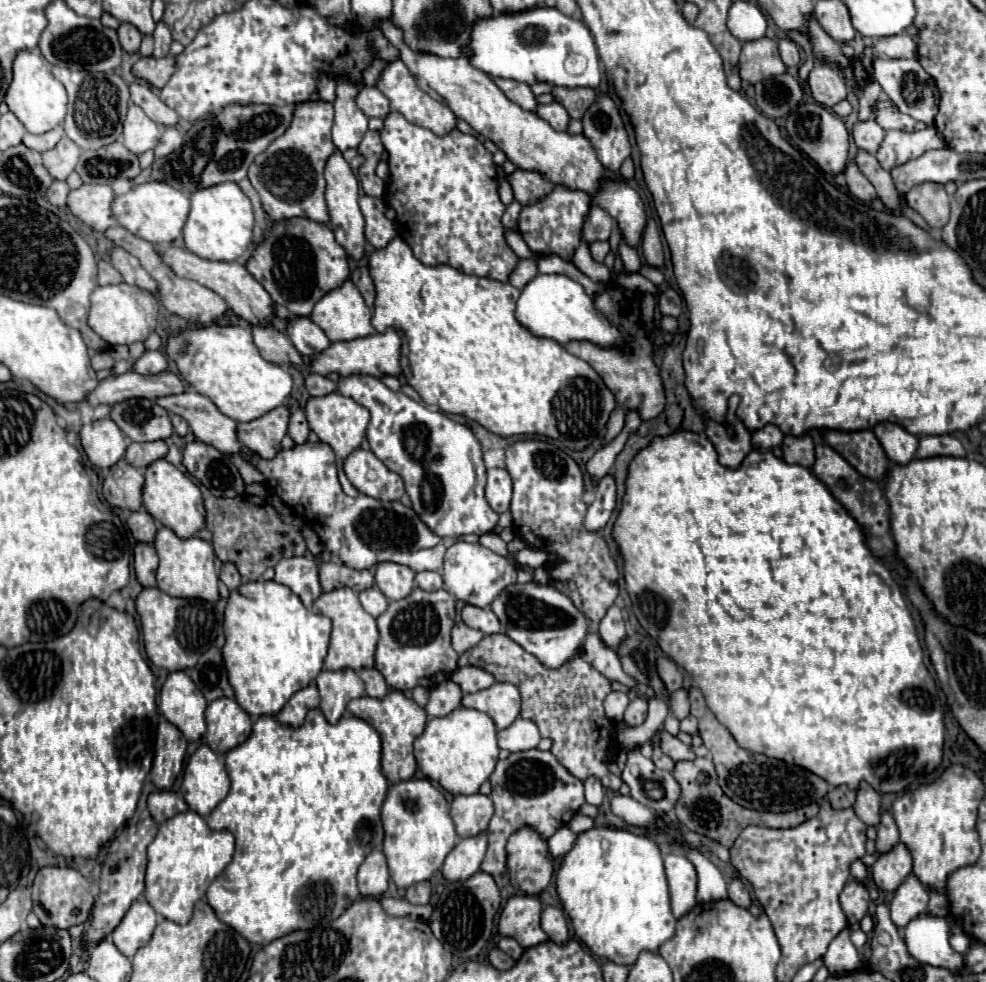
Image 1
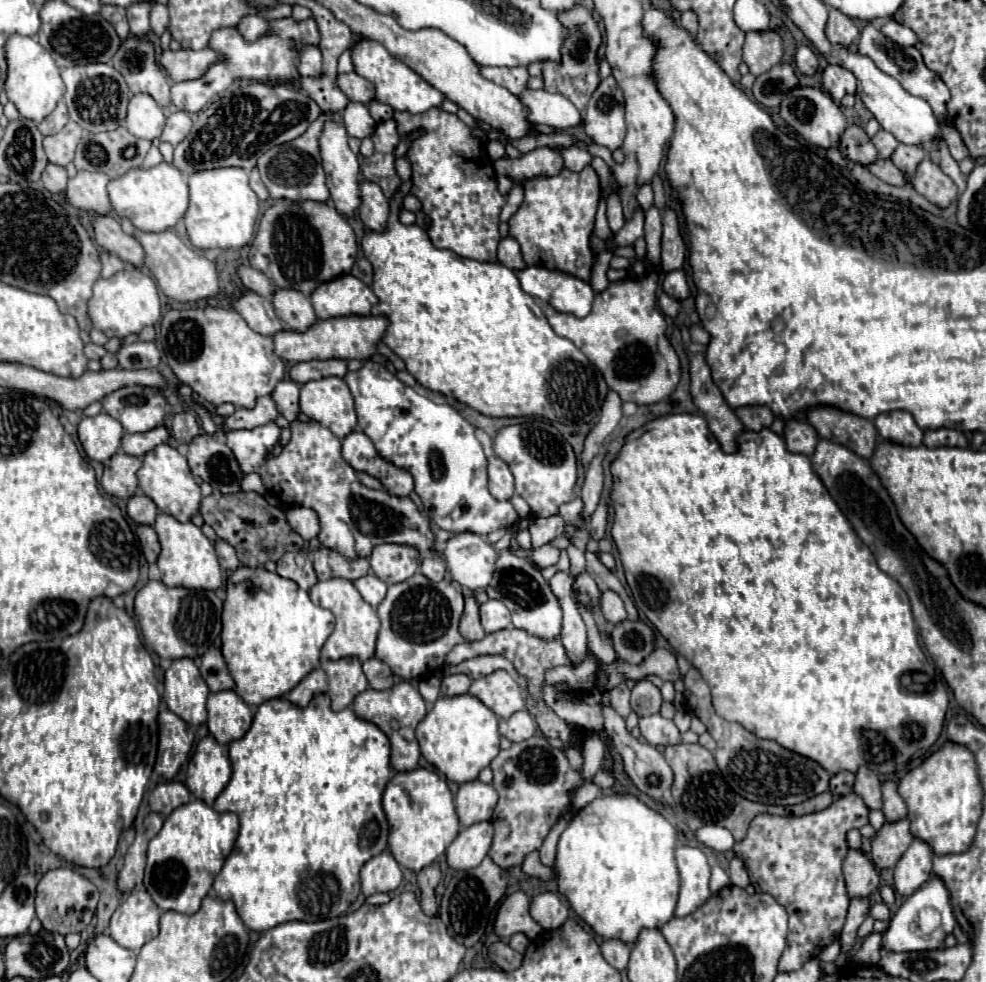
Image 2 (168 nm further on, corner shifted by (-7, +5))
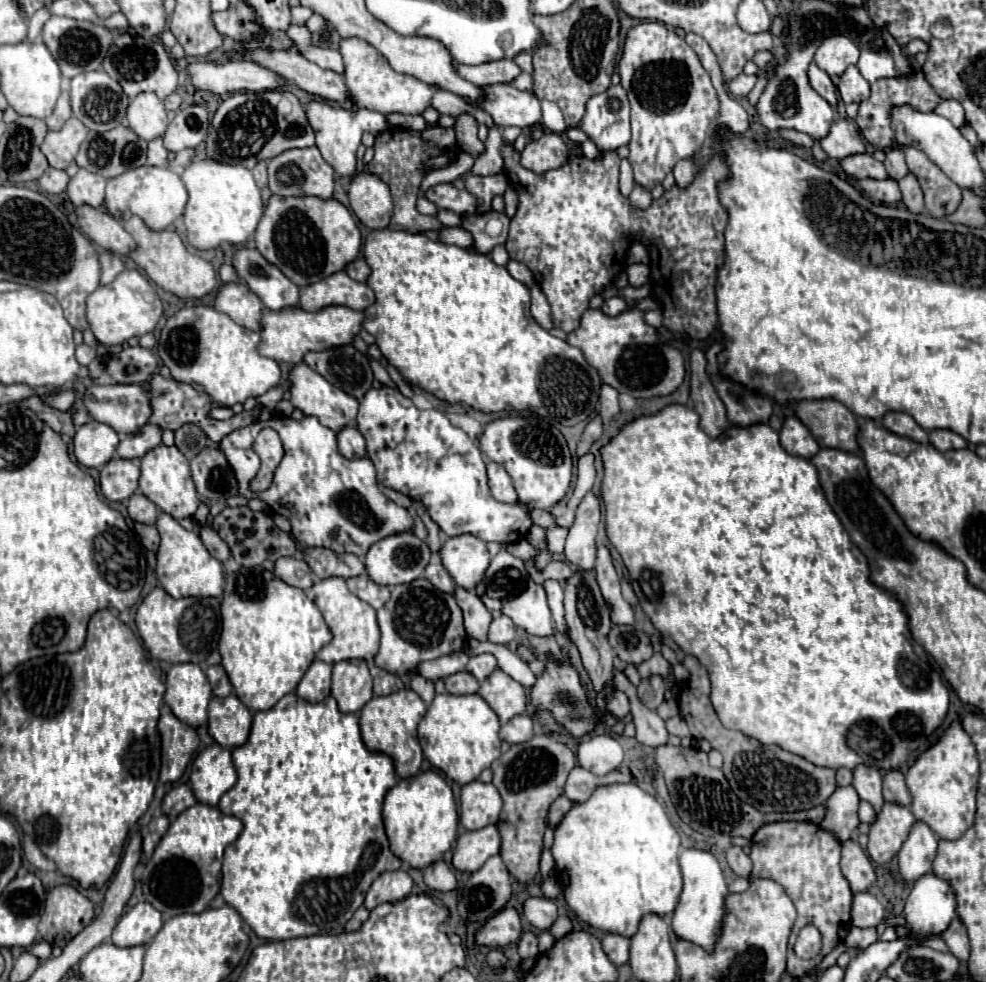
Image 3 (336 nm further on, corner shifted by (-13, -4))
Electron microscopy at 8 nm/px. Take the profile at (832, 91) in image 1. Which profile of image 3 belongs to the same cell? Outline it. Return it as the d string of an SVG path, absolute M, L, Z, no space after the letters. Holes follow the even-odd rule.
M849 66L845 70L837 88L839 88L839 94L845 104L851 104L851 102L859 104L869 98L869 82L861 76L857 66Z

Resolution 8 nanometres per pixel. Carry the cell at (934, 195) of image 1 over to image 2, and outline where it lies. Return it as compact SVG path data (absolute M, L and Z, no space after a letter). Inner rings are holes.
M925 157L919 163L911 185L929 203L933 203L941 209L947 209L951 203L955 203L957 195L959 195L957 185L951 181L951 177L947 177L941 171L941 167L935 161L931 161L929 157Z

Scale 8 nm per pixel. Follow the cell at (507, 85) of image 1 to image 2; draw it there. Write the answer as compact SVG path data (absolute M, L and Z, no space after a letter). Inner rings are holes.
M481 67L481 73L489 81L509 89L513 95L521 95L529 83L529 73L525 67Z

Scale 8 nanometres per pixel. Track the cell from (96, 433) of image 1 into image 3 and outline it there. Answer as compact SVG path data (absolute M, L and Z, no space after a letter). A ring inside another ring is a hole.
M89 420L75 432L73 454L79 464L89 468L101 468L113 458L117 444L119 436L111 426Z

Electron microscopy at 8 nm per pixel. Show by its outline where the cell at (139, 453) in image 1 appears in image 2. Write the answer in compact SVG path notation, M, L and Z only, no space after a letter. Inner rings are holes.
M159 425L147 433L135 433L135 435L125 435L121 441L121 449L127 455L135 455L135 457L143 457L147 455L151 449L155 449L157 445L167 443L169 439L169 431L165 429L165 425Z

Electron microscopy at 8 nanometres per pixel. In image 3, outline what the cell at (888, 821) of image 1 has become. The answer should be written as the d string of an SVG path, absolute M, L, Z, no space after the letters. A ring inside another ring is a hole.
M889 770L883 776L883 798L887 802L895 802L895 804L901 804L901 806L911 804L911 794L907 790L905 776L903 776L901 770Z

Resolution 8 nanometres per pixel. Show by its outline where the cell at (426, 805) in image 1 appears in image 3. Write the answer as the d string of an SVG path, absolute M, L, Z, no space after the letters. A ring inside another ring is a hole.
M435 770L419 772L387 790L383 802L385 832L395 856L411 868L427 868L439 860L457 838L457 806L451 786Z

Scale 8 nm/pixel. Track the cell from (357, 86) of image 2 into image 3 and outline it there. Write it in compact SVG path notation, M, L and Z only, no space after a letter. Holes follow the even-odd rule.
M245 50L241 60L255 62L263 68L269 68L283 78L295 82L301 90L321 96L325 100L343 102L349 98L349 92L345 88L343 76L325 68L319 68L317 64L305 60L297 50Z

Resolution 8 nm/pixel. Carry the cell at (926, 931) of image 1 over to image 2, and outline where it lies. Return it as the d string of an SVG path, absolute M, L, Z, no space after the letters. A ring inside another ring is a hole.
M939 877L923 883L917 893L905 899L897 915L891 919L889 929L883 933L883 945L891 951L935 951L943 949L943 941L953 933L957 921L953 917L949 891ZM935 913L935 915L933 915ZM939 915L939 917L937 917Z

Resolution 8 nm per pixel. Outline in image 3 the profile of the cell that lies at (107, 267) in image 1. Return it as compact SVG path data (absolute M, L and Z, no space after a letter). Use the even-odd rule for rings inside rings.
M103 252L99 256L99 262L101 262L101 284L109 284L113 282L113 278L125 270L125 264L121 260L119 254L113 254L113 252Z

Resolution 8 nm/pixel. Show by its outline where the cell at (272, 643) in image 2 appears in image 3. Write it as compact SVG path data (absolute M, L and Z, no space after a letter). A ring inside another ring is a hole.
M225 562L221 620L221 664L229 674L235 696L253 712L269 710L279 698L295 692L315 654L331 640L315 602L303 590L269 576L261 566L233 570Z

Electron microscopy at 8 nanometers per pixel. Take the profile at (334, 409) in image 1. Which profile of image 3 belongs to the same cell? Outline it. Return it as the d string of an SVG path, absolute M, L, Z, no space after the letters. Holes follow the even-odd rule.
M299 362L293 366L291 374L289 374L289 382L291 382L291 404L295 408L299 408L305 416L315 416L319 418L319 422L331 430L341 430L343 426L351 424L351 420L357 416L357 406L359 402L355 398L351 398L349 394L345 394L343 390L337 390L333 384L329 384L325 378L321 378L321 374L317 374L315 370L309 370L309 366L305 366L305 362Z

